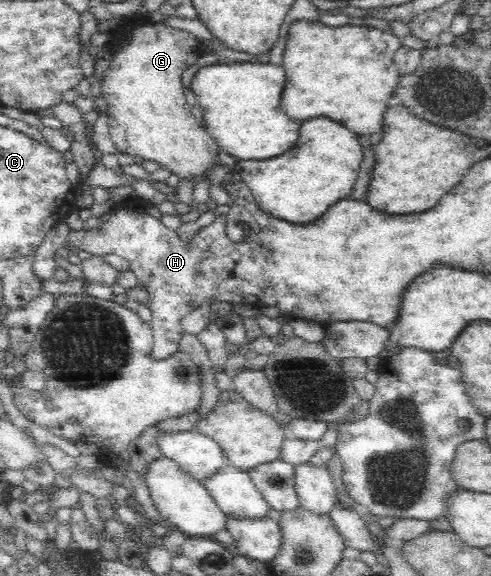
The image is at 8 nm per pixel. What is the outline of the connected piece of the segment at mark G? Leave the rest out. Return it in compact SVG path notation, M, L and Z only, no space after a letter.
M140 21L134 26L124 26L130 34L132 44L124 49L124 54L111 57L109 68L101 82L101 96L106 100L106 115L109 122L109 131L115 146L121 153L140 157L142 160L156 162L160 167L166 168L171 175L180 180L186 180L194 187L200 180L210 180L215 174L218 162L218 152L221 149L218 143L205 130L203 123L195 122L192 108L184 98L182 87L182 72L204 51L202 44L196 37L184 30L174 30L160 22Z

